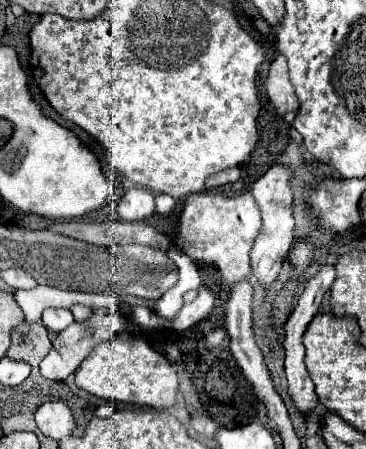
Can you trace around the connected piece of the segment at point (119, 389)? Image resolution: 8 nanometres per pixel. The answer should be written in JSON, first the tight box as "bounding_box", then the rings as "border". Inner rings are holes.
{"bounding_box":[75,337,179,411],"border":[[[113,337],[97,345],[91,351],[91,355],[79,365],[79,369],[75,371],[75,383],[79,389],[95,397],[133,403],[133,405],[145,405],[145,407],[163,411],[175,403],[179,377],[175,367],[161,353],[151,349],[145,339]]]}

